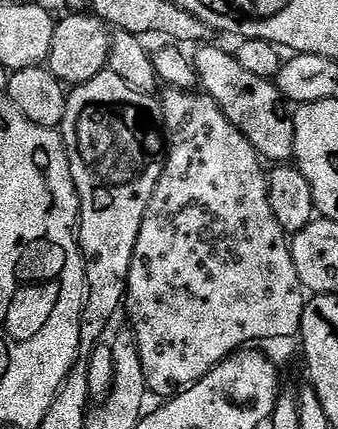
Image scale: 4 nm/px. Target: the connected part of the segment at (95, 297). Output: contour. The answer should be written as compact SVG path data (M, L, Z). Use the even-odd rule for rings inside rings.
M111 69L102 70L99 76L87 80L82 86L72 87L68 96L67 112L61 121L59 133L65 142L71 176L75 180L75 188L81 201L77 240L85 261L85 307L81 313L79 348L80 357L88 360L93 351L102 345L104 338L101 337L112 324L117 310L119 314L122 309L131 272L131 256L135 252L135 240L139 240L139 228L143 224L147 204L151 204L151 196L161 179L167 143L165 117L160 101L153 94L144 94L131 88L127 80L115 76Z

